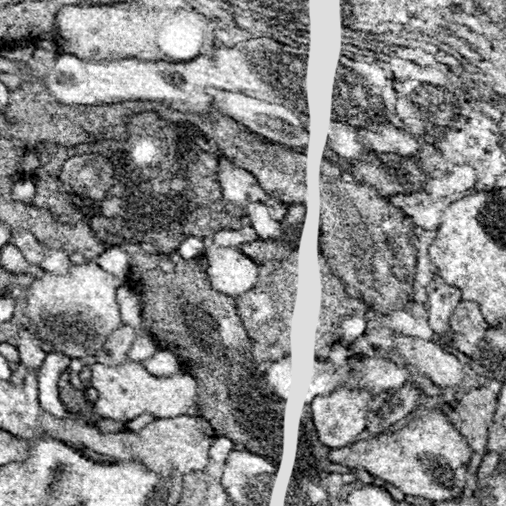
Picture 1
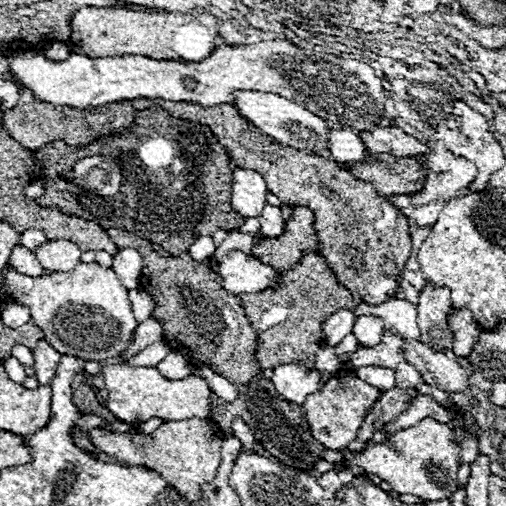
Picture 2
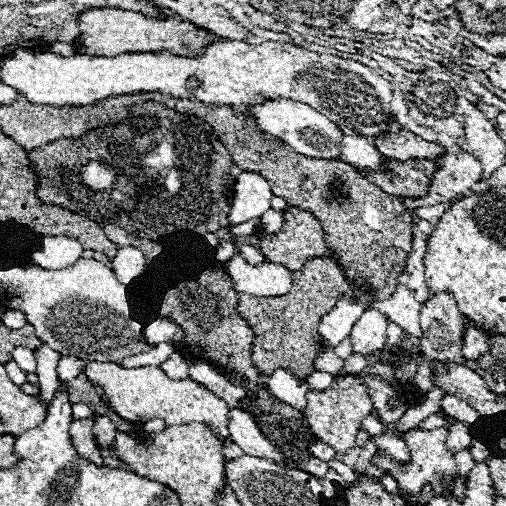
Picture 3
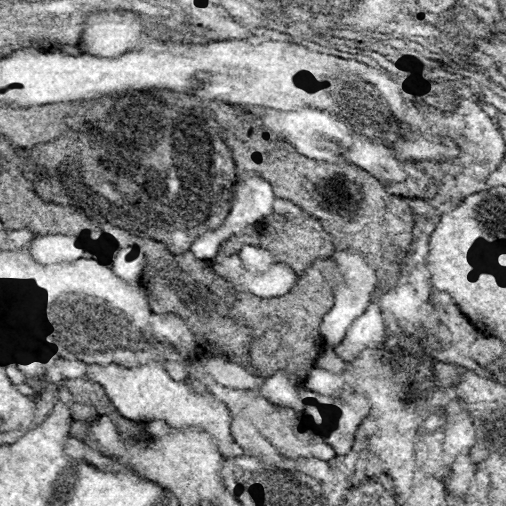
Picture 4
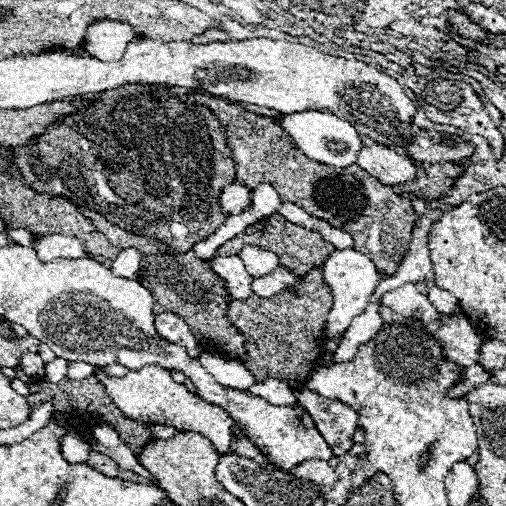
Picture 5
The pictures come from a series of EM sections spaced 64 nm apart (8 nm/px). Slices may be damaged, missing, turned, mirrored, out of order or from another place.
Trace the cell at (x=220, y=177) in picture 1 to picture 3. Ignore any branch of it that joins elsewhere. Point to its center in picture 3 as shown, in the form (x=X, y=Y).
(x=252, y=198)

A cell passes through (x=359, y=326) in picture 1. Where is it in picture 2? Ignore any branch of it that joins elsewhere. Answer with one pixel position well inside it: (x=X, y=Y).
(x=339, y=326)

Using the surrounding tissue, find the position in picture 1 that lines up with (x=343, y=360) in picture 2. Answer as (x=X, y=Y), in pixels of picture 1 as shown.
(x=354, y=361)

